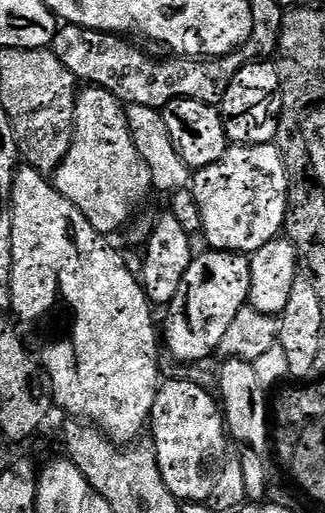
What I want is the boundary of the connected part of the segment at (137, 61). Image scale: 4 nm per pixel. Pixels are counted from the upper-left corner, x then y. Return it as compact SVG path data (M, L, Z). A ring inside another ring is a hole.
M67 23L58 26L51 50L82 84L107 89L126 105L134 103L158 109L164 109L176 99L220 104L227 89L233 84L235 73L239 73L242 66L237 61L190 61L185 57L152 59L125 39L128 38L117 33L98 33Z

